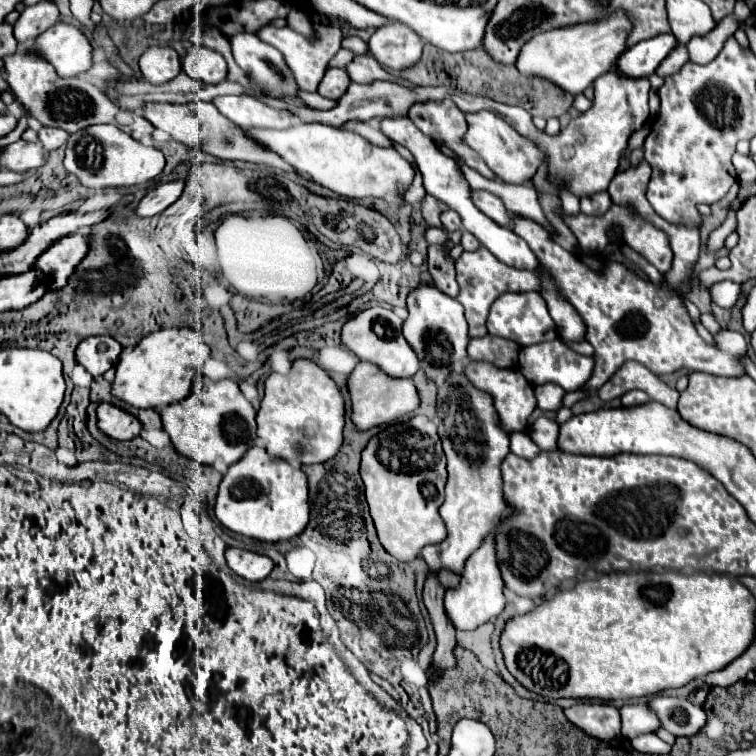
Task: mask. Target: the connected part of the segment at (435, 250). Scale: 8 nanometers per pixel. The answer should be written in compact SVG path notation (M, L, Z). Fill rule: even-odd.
M429 246L429 258L427 258L427 268L433 274L435 286L449 296L457 296L459 286L455 282L455 262L447 260L447 252L443 246Z

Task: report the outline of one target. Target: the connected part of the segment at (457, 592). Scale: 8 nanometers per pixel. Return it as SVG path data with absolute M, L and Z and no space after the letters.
M509 506L509 508L501 514L497 526L487 534L487 538L483 540L483 544L467 558L465 570L463 570L463 574L461 574L461 584L459 584L459 588L447 590L447 594L445 594L445 610L447 610L447 614L449 614L451 622L453 622L453 626L459 628L459 630L475 630L477 626L481 626L481 624L485 624L485 622L497 618L497 616L503 612L503 608L505 608L505 594L503 594L505 584L503 584L501 570L499 570L499 564L497 564L495 536L497 536L497 532L499 532L499 524L505 522L505 520L507 520L509 516L513 516L513 514L515 514L515 508L513 508L513 506Z

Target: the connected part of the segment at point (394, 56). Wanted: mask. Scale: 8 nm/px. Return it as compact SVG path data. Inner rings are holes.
M389 22L377 28L369 40L373 58L393 70L405 70L421 58L421 38L401 22Z

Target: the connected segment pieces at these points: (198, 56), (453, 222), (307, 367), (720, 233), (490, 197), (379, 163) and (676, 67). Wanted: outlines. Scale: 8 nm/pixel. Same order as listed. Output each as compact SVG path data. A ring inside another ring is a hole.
M191 46L183 58L183 72L203 84L219 84L227 78L225 58L205 46Z
M453 210L441 214L441 224L443 224L443 228L447 228L449 232L455 232L455 230L461 230L461 228L463 228L463 226L461 226L461 216L459 216L457 212L453 212Z
M295 360L289 374L271 374L257 412L257 436L269 456L289 464L319 464L331 460L341 448L345 402L337 384L311 360Z
M731 210L729 216L727 216L727 220L725 220L717 230L711 232L711 236L709 236L709 250L719 250L719 248L723 246L725 238L727 238L727 236L736 228L736 214L737 211Z
M473 190L473 192L471 192L471 198L473 198L473 204L475 204L485 216L489 216L493 222L497 222L499 226L509 226L511 218L509 218L509 212L505 210L501 198L497 198L495 194L485 192L485 190Z
M295 124L287 130L243 128L243 132L263 148L275 152L299 174L305 174L305 178L347 198L359 200L367 196L399 196L401 190L407 190L411 186L415 176L411 164L395 148L371 146L369 142L365 142L365 138L349 130L321 124Z
M677 44L673 48L673 54L669 54L669 58L665 58L665 62L661 62L661 66L657 68L659 76L667 76L667 74L675 74L679 72L685 64L689 62L689 52L683 44Z

